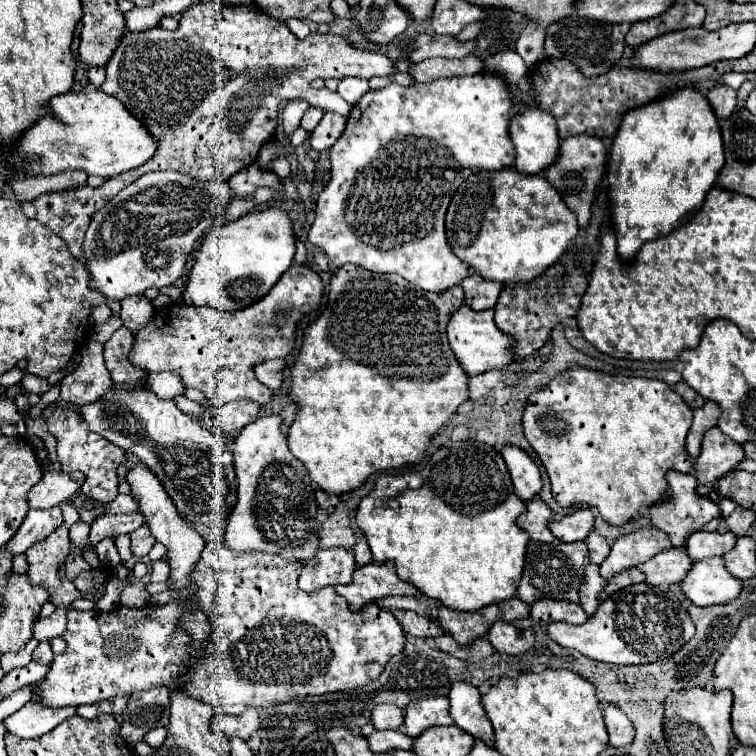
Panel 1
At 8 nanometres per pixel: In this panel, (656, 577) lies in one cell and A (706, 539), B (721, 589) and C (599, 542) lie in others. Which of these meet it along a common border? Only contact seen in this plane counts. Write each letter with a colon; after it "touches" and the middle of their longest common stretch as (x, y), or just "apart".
A: touches (688, 554)
B: touches (686, 572)
C: apart

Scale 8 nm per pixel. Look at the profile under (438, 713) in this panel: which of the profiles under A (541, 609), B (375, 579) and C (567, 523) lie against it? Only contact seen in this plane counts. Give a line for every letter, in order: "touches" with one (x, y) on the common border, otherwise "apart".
A: apart
B: apart
C: apart

